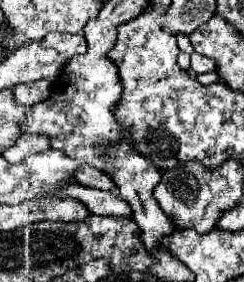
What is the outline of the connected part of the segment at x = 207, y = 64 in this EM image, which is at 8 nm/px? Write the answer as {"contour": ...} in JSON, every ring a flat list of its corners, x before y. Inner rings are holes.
{"contour":[[193,53,191,55,191,75,199,75,199,73,209,73,209,71,215,71,217,69,217,63,205,55,199,55,199,53]]}

